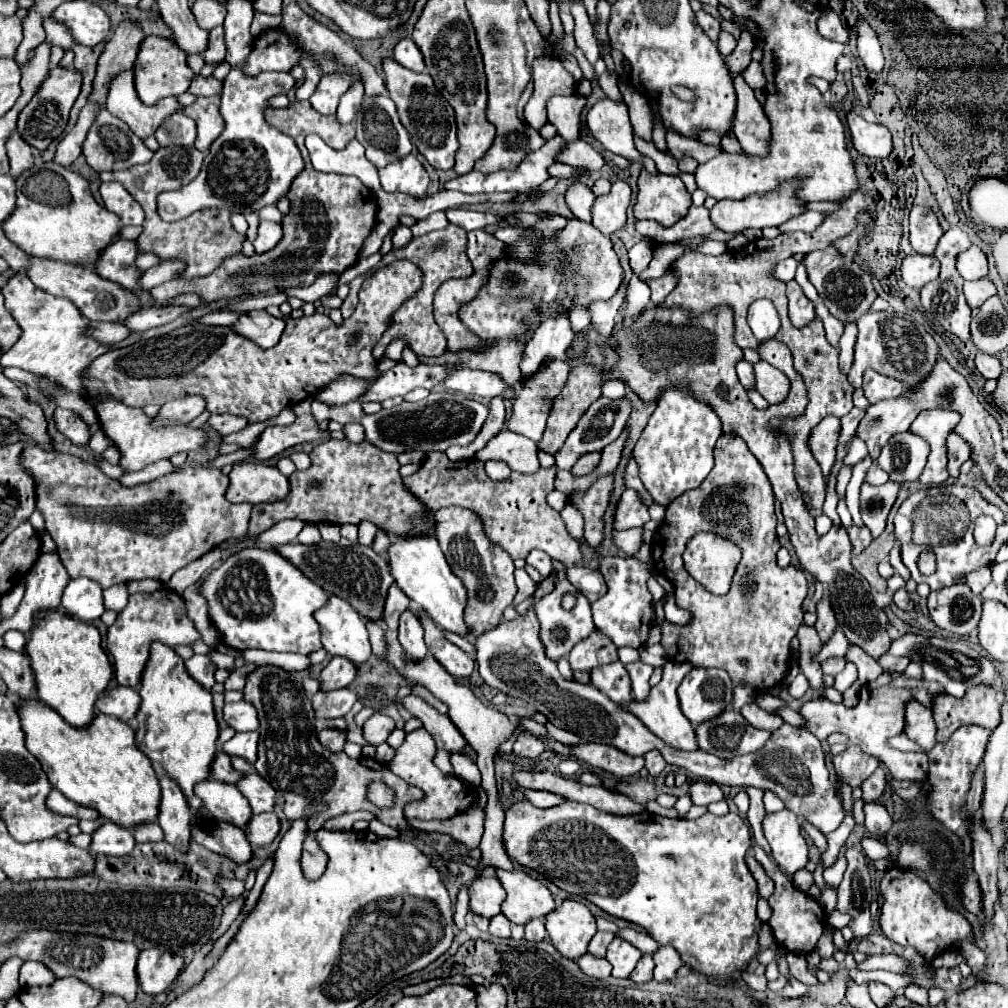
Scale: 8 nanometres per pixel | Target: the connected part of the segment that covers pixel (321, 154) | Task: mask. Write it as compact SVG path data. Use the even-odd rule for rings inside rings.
M309 135L305 139L305 145L309 149L309 157L315 171L355 175L363 181L365 187L373 191L381 189L377 167L371 161L367 161L365 149L361 143L357 143L357 139L353 139L343 151L331 149L319 135Z

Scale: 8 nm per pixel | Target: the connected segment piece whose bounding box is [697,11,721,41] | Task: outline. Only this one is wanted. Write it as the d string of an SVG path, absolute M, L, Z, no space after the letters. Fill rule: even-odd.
M699 11L699 13L697 13L697 21L699 21L699 25L703 27L703 31L709 35L709 39L711 39L711 41L717 41L719 31L721 31L719 21L717 21L715 17L711 17L709 13L705 13L705 11Z

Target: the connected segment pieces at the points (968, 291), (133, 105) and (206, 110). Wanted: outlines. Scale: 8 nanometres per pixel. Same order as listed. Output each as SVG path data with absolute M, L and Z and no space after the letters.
M989 279L965 281L963 291L965 291L965 299L967 299L967 303L969 303L971 309L979 307L983 301L987 301L993 295L997 295L997 287Z
M133 69L113 75L109 83L107 111L125 121L129 129L141 139L153 135L155 127L159 127L159 123L171 115L171 111L179 109L181 107L175 97L165 97L155 105L141 103L133 85Z
M219 95L213 97L197 97L193 101L193 105L185 107L183 113L191 119L195 119L197 123L197 141L195 147L199 147L199 151L207 153L209 145L221 135L225 121L219 113Z

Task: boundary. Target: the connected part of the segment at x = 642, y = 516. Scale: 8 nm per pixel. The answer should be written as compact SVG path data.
M625 489L615 515L615 529L631 529L631 527L643 527L649 521L647 505L641 501L637 491Z

